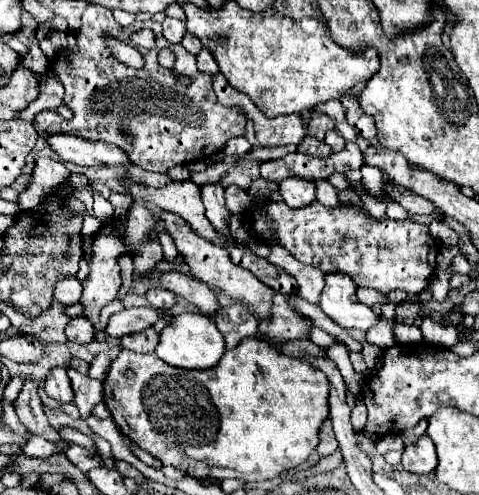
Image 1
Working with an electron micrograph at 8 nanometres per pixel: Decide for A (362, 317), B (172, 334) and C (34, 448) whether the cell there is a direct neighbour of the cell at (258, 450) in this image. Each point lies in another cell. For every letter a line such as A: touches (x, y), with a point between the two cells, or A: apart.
A: apart
B: touches (187, 368)
C: apart

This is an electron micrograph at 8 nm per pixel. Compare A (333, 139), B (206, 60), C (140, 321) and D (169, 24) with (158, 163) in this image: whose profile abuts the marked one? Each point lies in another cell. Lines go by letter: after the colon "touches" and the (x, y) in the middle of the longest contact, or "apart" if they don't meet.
A: apart
B: touches (199, 68)
C: apart
D: touches (169, 41)

